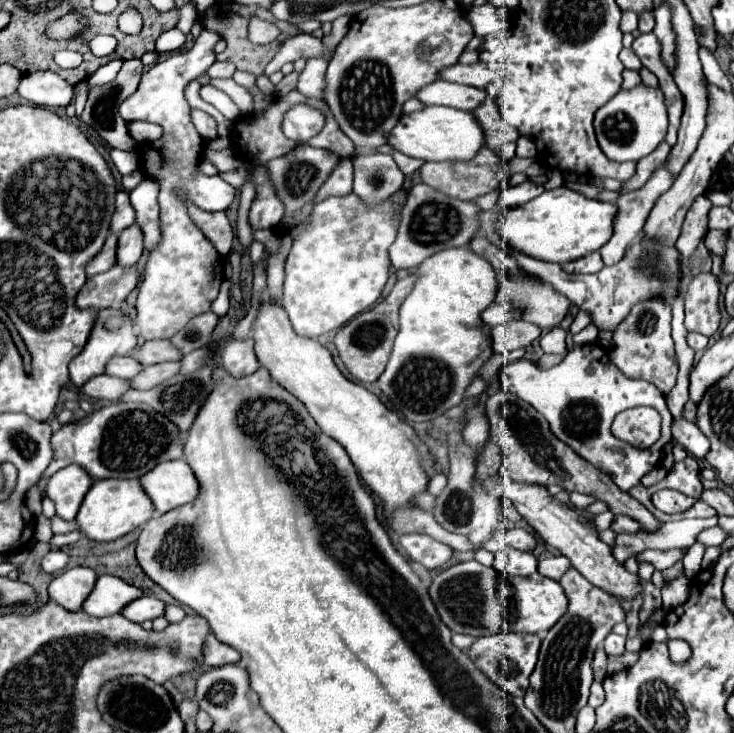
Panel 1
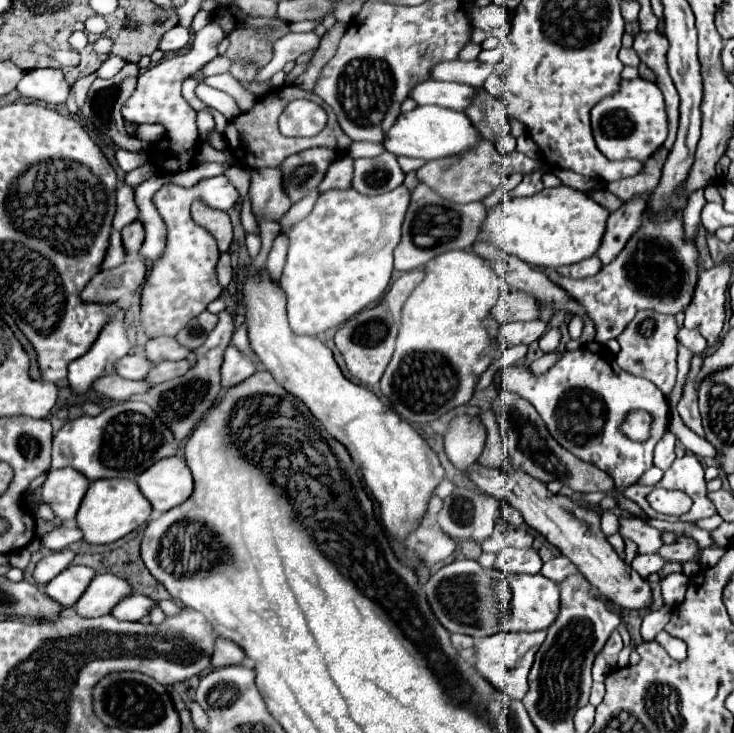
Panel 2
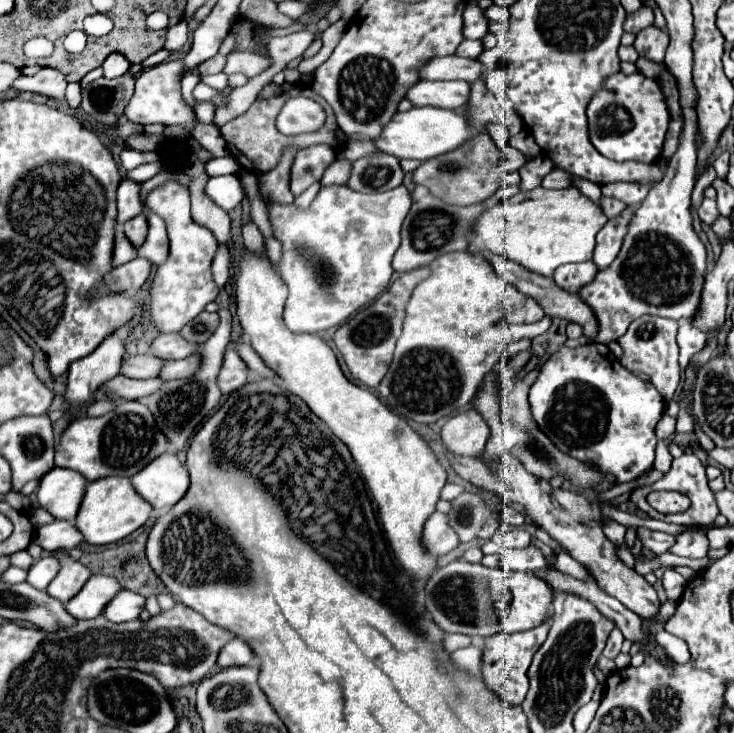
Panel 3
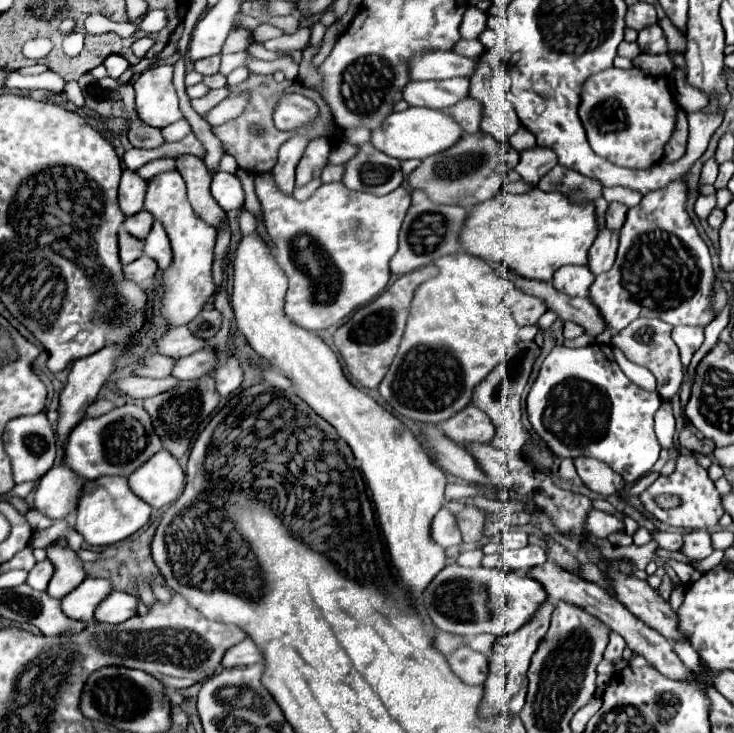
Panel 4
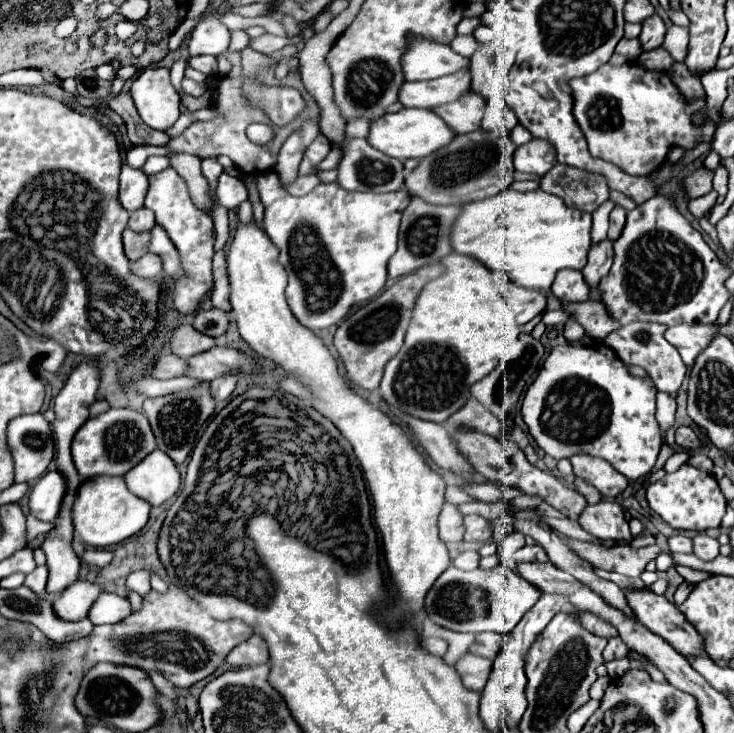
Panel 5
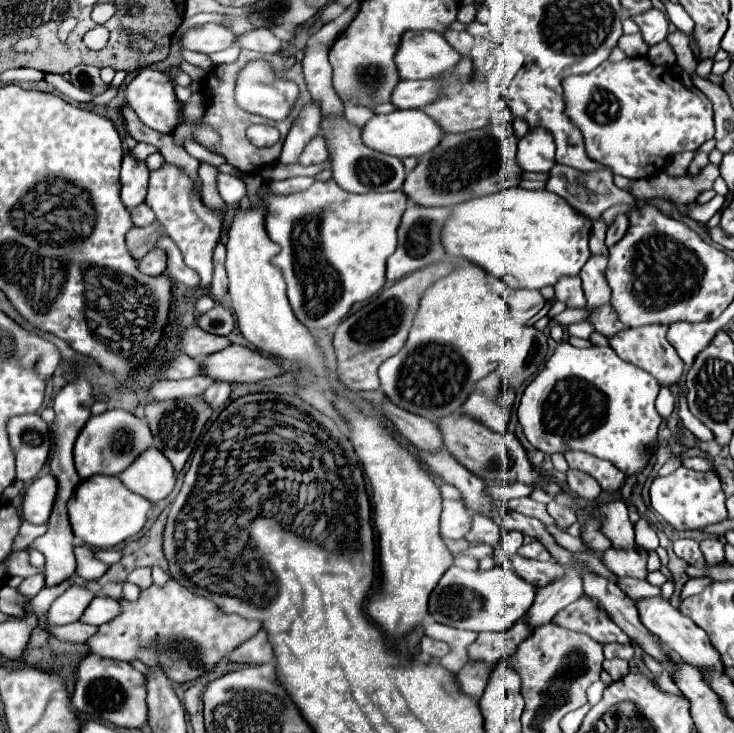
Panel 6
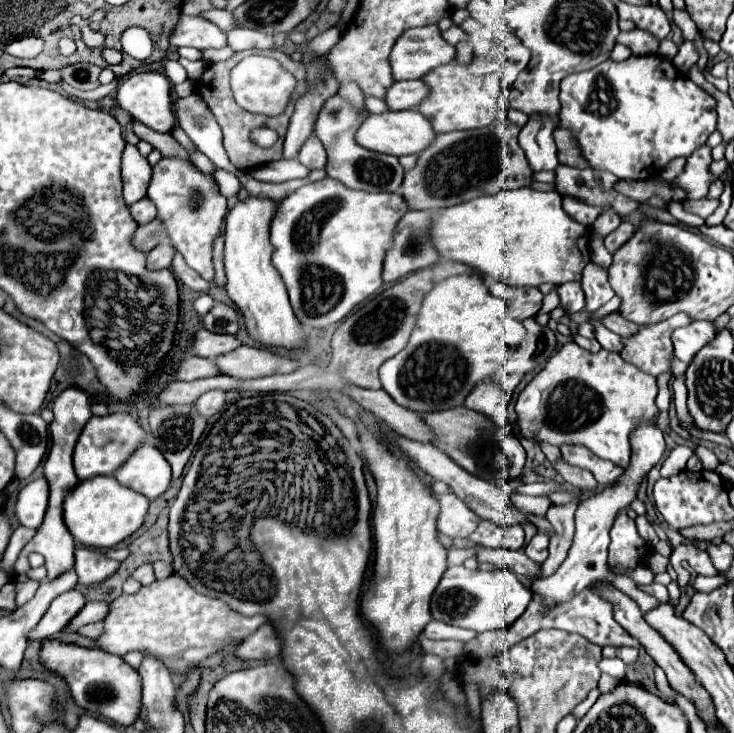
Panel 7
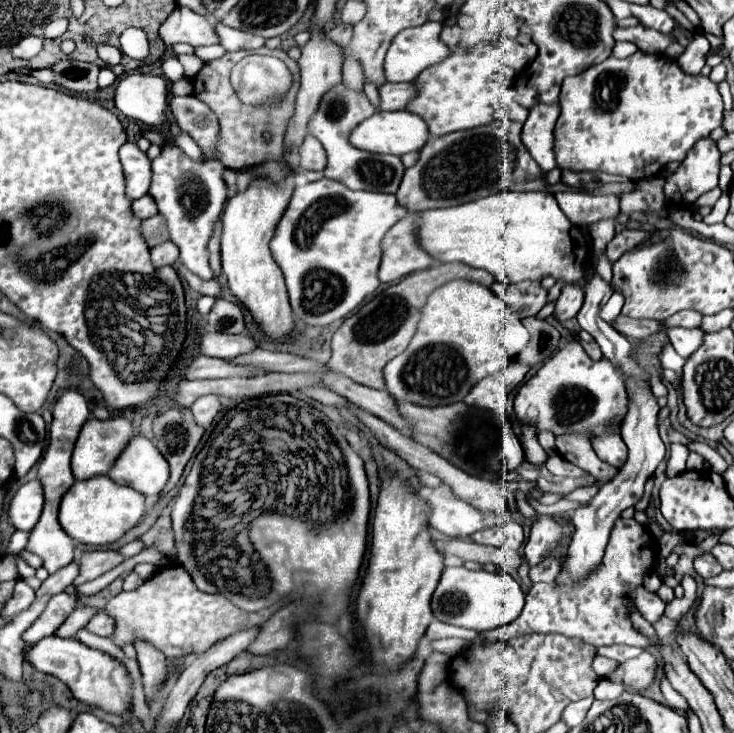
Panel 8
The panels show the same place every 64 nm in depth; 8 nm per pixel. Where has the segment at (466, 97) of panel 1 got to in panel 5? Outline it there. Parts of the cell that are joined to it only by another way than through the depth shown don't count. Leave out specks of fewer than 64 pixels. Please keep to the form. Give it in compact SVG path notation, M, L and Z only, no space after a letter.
M456 72L454 76L444 76L428 82L406 82L402 84L402 92L398 92L398 100L404 106L414 108L436 108L440 104L448 104L458 100L470 88L470 72Z

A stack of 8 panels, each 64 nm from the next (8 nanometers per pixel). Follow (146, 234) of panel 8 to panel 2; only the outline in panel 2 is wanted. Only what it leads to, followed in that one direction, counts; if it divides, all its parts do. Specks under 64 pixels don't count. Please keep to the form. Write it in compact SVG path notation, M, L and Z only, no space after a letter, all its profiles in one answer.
M112 230L110 234L110 244L108 244L108 250L106 250L106 256L100 264L100 270L110 270L118 264L122 264L126 260L126 254L124 254L124 248L122 248L122 238L120 238L120 232L118 230Z

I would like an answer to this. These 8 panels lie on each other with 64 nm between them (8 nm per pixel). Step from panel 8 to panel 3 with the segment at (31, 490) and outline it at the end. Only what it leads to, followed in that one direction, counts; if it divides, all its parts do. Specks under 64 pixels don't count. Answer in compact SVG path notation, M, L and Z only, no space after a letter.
M52 468L38 486L38 502L56 520L76 518L80 500L84 496L86 478L68 468Z

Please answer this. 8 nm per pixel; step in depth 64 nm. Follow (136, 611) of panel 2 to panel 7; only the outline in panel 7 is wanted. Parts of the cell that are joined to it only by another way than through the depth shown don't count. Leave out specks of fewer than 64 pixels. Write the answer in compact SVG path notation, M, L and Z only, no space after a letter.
M88 602L80 612L78 616L72 620L72 624L68 626L72 632L80 626L86 626L86 624L92 624L92 622L100 622L108 616L110 612L110 604L108 602Z

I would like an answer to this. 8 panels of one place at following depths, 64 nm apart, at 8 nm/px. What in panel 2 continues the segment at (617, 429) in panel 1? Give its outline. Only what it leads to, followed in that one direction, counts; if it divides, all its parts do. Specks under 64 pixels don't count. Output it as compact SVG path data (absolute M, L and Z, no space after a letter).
M633 410L630 411L626 418L624 418L624 424L622 424L622 434L628 436L630 440L636 440L636 442L646 442L650 438L650 426L652 423L652 417L650 413L645 410Z

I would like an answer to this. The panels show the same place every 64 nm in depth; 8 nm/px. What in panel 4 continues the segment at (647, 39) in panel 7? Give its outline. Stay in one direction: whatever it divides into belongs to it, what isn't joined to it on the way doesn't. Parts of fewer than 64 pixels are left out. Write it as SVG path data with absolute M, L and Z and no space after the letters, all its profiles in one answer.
M622 42L618 46L618 56L624 56L628 60L634 60L638 54L640 54L640 48L638 48L636 42Z

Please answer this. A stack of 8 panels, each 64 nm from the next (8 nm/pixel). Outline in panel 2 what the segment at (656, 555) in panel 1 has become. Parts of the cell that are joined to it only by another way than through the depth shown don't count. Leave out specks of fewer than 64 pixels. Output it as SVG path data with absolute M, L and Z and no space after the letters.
M682 538L678 544L674 546L664 546L660 548L656 554L660 558L664 558L668 564L672 562L684 562L684 560L690 560L692 556L696 556L700 552L698 544L692 540L692 538Z

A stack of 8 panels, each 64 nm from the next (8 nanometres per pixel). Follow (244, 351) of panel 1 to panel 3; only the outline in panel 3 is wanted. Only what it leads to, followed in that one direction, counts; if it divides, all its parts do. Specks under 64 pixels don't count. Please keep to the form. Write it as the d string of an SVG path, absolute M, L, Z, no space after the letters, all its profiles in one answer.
M228 348L224 354L224 364L218 376L218 386L222 394L230 394L236 388L244 386L248 382L248 366L246 362L238 356L234 348Z

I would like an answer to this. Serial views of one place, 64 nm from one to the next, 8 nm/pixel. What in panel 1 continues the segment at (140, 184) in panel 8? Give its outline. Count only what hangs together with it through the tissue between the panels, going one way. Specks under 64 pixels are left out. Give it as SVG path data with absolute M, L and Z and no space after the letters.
M120 190L116 194L116 212L112 216L112 224L110 224L110 232L114 234L120 234L124 228L132 226L134 224L134 208L130 206L130 200L128 200L128 192Z

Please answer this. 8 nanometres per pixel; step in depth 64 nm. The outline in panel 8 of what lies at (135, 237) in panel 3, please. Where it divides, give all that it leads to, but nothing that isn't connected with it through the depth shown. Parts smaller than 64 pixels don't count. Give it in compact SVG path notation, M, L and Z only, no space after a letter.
M142 196L142 198L138 198L138 200L134 200L132 202L132 212L134 212L134 216L136 218L140 218L140 220L146 220L146 218L150 218L150 216L154 216L154 214L158 214L158 208L156 208L156 204L154 204L154 200L152 200L152 196Z

